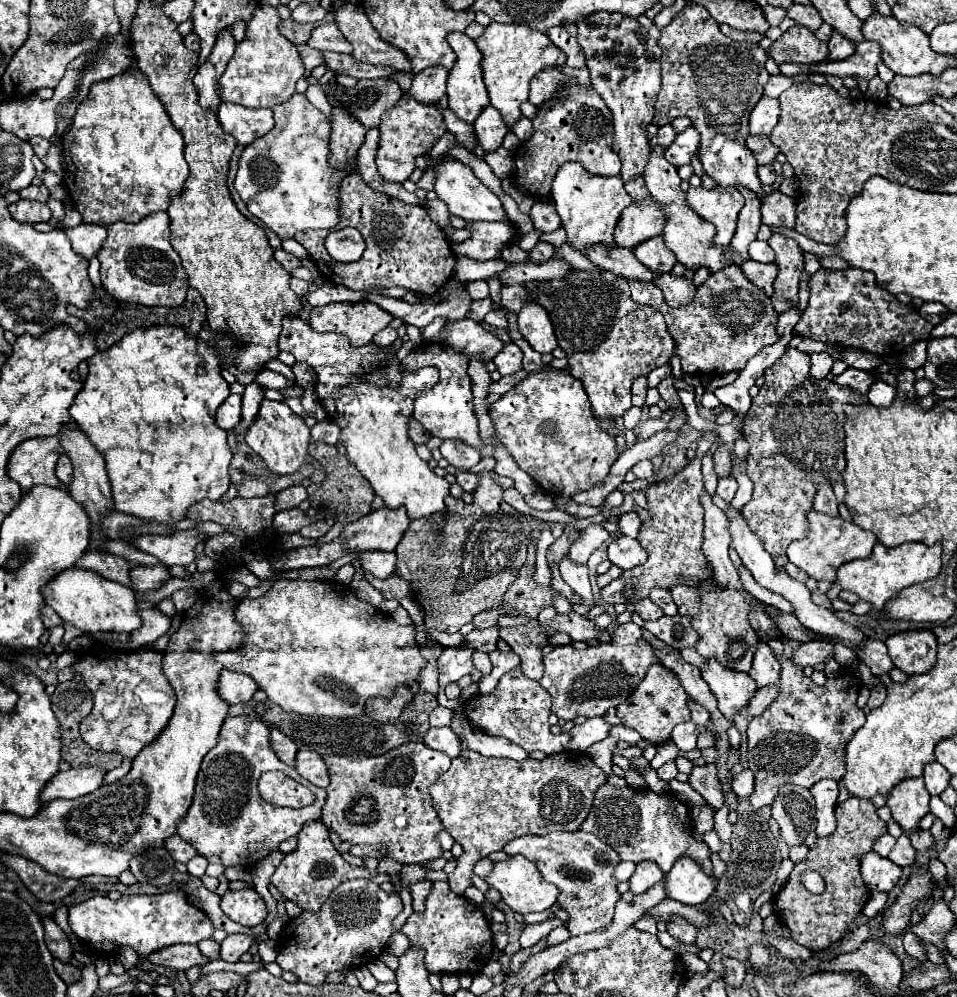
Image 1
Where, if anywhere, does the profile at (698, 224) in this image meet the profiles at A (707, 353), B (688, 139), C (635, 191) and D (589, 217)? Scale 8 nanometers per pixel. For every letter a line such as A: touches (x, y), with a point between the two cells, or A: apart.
A: touches (720, 269)
B: touches (668, 160)
C: touches (645, 187)
D: apart

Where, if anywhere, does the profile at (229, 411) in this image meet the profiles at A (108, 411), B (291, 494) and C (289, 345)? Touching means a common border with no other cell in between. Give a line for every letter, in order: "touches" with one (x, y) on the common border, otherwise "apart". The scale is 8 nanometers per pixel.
A: touches (215, 414)
B: apart
C: apart

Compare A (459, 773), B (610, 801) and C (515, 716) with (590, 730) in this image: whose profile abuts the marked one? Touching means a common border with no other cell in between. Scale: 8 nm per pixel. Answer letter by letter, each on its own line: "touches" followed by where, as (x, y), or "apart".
A: touches (576, 750)
B: apart
C: touches (569, 742)

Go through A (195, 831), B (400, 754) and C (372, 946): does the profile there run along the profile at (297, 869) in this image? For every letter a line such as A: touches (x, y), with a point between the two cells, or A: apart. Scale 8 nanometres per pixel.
A: touches (306, 823)
B: touches (324, 824)
C: touches (333, 890)

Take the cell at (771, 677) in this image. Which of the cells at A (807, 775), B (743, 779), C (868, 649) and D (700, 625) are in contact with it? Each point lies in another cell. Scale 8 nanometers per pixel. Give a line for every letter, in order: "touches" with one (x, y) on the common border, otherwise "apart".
A: touches (780, 670)
B: apart
C: apart
D: touches (753, 656)

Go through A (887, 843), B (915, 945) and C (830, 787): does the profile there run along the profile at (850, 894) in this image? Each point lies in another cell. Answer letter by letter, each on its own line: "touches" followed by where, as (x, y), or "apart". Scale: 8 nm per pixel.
A: touches (878, 838)
B: apart
C: touches (836, 823)

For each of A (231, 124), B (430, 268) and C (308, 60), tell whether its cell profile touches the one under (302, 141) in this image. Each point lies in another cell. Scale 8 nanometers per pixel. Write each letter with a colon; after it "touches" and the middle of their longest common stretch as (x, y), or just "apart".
A: touches (267, 132)
B: touches (338, 200)
C: apart

